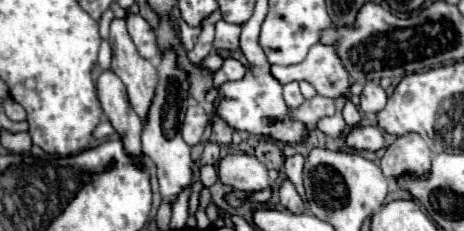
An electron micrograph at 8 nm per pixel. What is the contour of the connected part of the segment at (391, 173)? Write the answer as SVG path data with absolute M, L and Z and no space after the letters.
M409 132L405 136L399 136L381 158L381 170L385 178L395 180L397 176L411 172L417 176L427 176L431 168L433 152L429 150L427 142L415 134Z

